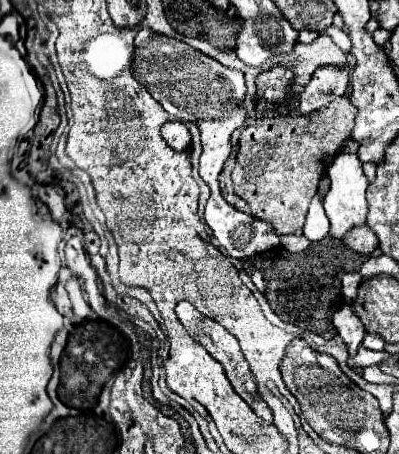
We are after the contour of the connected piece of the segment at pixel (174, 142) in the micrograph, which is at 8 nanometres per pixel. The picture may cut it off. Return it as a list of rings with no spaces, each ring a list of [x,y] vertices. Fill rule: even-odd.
[[[180,120],[164,122],[160,128],[160,134],[172,150],[186,150],[190,146],[190,132]]]

